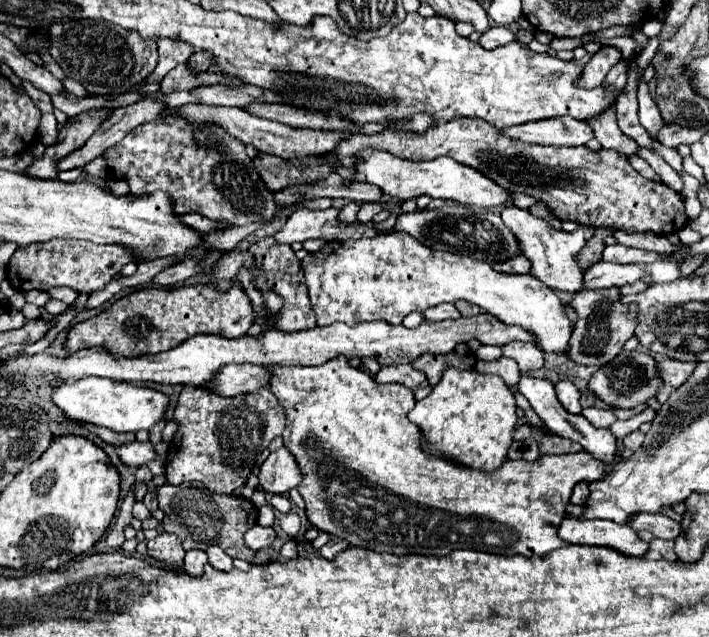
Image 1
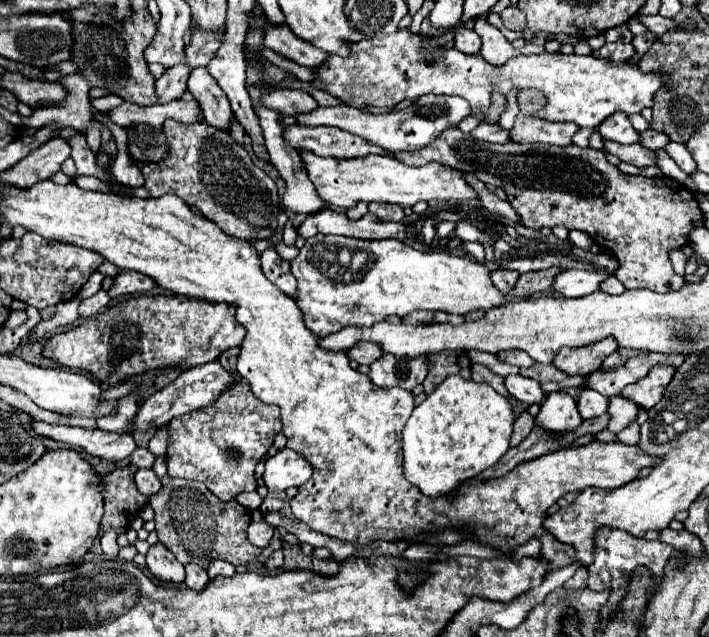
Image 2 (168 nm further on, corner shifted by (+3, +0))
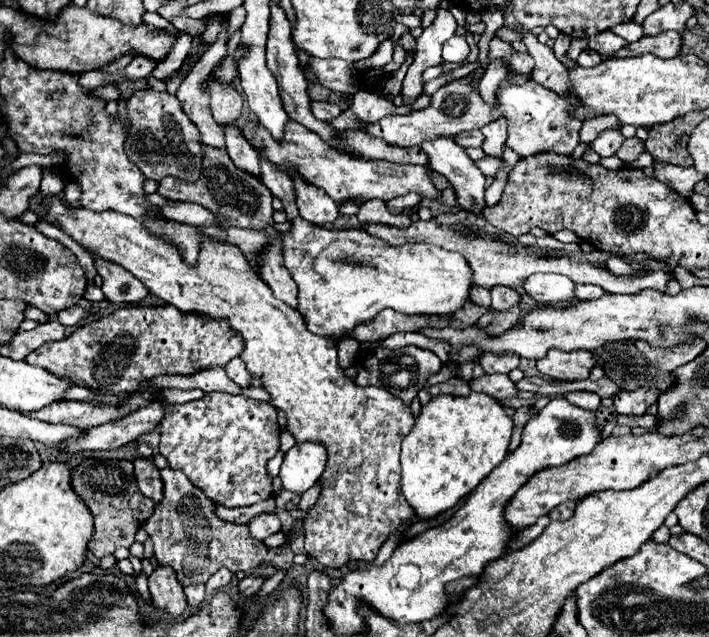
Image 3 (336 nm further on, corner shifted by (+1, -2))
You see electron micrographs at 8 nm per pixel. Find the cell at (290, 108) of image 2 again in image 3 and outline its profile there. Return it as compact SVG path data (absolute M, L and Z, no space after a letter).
M311 102L311 110L317 120L331 120L341 114L341 108L329 102Z

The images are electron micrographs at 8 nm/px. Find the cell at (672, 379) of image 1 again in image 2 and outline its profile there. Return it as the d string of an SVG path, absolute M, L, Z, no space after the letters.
M653 366L653 370L647 374L647 378L633 382L621 390L621 396L635 402L639 408L653 408L667 388L667 382L671 382L675 374L675 368L671 366Z

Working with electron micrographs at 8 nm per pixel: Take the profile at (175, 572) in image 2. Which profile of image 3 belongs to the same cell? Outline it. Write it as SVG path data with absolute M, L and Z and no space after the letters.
M157 564L153 574L149 576L149 592L153 604L171 616L181 616L187 606L187 598L183 594L183 586L177 582L177 572L169 566Z

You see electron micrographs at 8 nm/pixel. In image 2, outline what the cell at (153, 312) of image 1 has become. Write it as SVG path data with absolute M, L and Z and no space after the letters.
M137 296L119 302L117 306L111 306L109 310L85 320L85 324L81 326L47 338L41 354L61 366L91 372L103 386L117 386L129 376L137 376L157 368L169 368L179 364L183 368L203 366L217 360L225 350L239 346L243 338L245 328L239 326L239 322L235 320L235 310L227 304L189 300L183 296Z

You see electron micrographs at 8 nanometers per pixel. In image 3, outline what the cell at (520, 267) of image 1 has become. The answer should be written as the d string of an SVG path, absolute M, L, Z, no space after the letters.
M493 286L491 296L493 296L493 306L491 306L493 310L507 310L509 306L519 302L519 292L509 286Z

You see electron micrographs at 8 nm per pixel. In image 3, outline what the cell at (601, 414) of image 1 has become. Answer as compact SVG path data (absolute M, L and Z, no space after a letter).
M569 392L569 394L565 394L565 398L571 404L575 404L583 410L589 410L589 412L595 412L601 406L601 398L593 392Z

